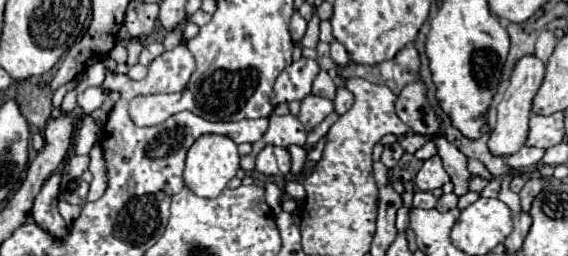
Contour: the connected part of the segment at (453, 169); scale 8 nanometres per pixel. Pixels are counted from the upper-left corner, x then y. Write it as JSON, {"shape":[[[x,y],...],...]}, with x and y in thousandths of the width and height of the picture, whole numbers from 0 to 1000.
{"shape":[[[769,531],[762,539],[762,555],[769,563],[773,609],[780,625],[780,648],[787,664],[787,680],[794,688],[794,711],[801,727],[801,758],[815,766],[826,742],[826,664],[822,664],[822,617],[819,602],[812,602],[794,555],[783,547],[783,531]]]}

